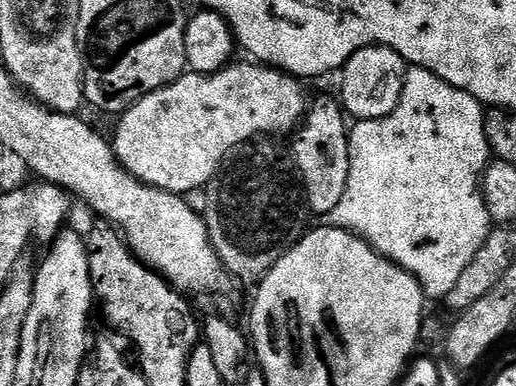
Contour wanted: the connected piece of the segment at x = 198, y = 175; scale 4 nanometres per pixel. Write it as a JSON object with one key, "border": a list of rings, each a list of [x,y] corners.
{"border":[[[245,61],[249,63],[237,62],[230,62],[229,66],[221,71],[180,75],[170,87],[164,87],[155,93],[147,93],[147,97],[143,97],[137,103],[132,103],[118,118],[121,120],[117,123],[117,132],[111,135],[113,151],[117,154],[117,161],[121,164],[122,169],[134,175],[140,183],[146,183],[155,189],[163,189],[164,191],[171,192],[173,195],[185,197],[188,196],[188,191],[198,190],[197,192],[200,192],[208,187],[213,178],[217,176],[221,164],[230,158],[237,148],[244,147],[246,143],[258,137],[281,137],[284,131],[290,130],[289,132],[292,132],[305,118],[307,99],[305,103],[305,91],[301,88],[304,86],[294,76],[286,75],[284,71],[278,71],[276,67],[262,65],[256,61]]]}

